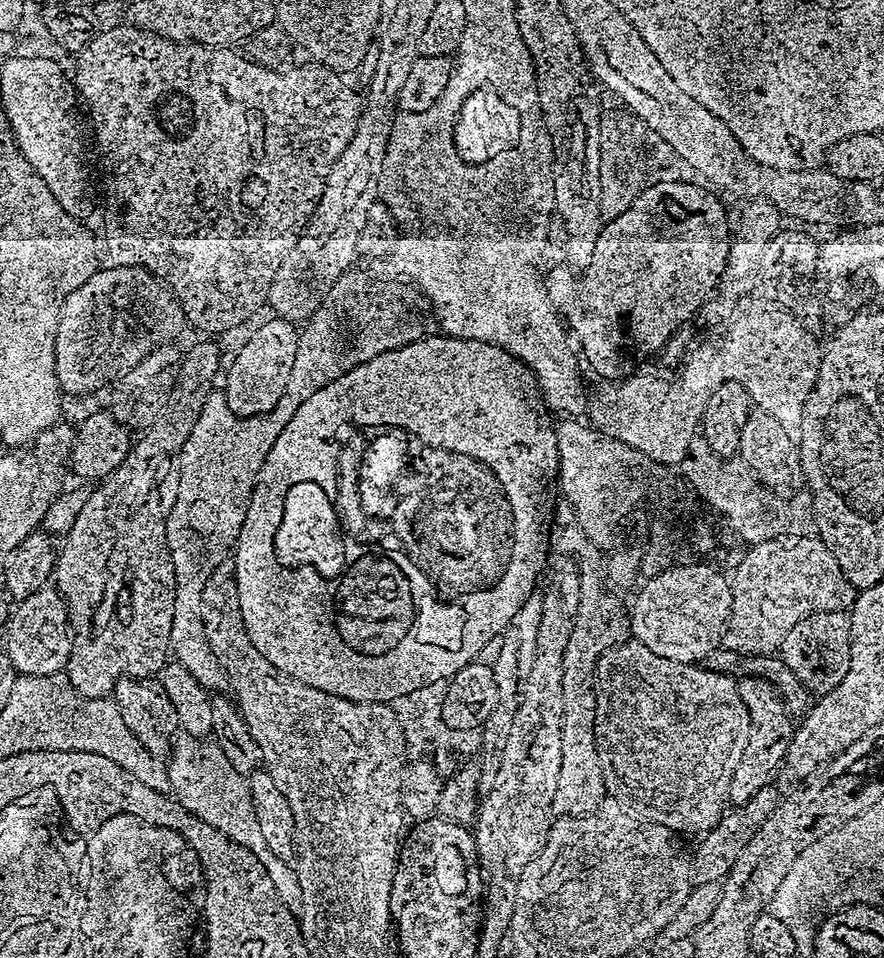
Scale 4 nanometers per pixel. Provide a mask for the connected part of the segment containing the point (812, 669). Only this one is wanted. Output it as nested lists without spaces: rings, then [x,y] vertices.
[[[817,610],[792,623],[778,645],[778,655],[800,680],[801,685],[820,684],[827,676],[835,677],[845,667],[850,646],[848,612]]]

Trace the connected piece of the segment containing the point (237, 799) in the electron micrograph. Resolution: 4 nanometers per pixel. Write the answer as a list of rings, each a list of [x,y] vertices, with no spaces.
[[[180,734],[177,737],[176,745],[168,756],[167,791],[186,810],[190,810],[190,814],[202,818],[202,822],[210,822],[214,830],[222,830],[222,834],[238,842],[238,846],[246,846],[246,850],[250,850],[254,858],[262,862],[266,875],[270,877],[270,882],[274,882],[274,891],[278,893],[280,901],[287,908],[299,909],[302,886],[298,886],[298,874],[295,867],[285,857],[273,854],[266,847],[266,841],[262,838],[258,822],[254,818],[252,799],[241,769],[235,768],[215,743],[205,742],[203,739],[187,734]]]

